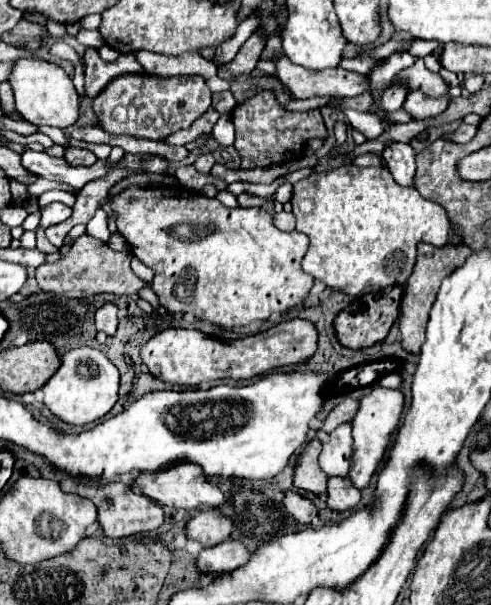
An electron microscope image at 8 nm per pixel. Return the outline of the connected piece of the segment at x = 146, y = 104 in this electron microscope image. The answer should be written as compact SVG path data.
M125 74L115 78L93 102L93 110L99 116L103 130L149 140L165 140L169 134L189 128L209 106L211 92L201 76L161 78Z

